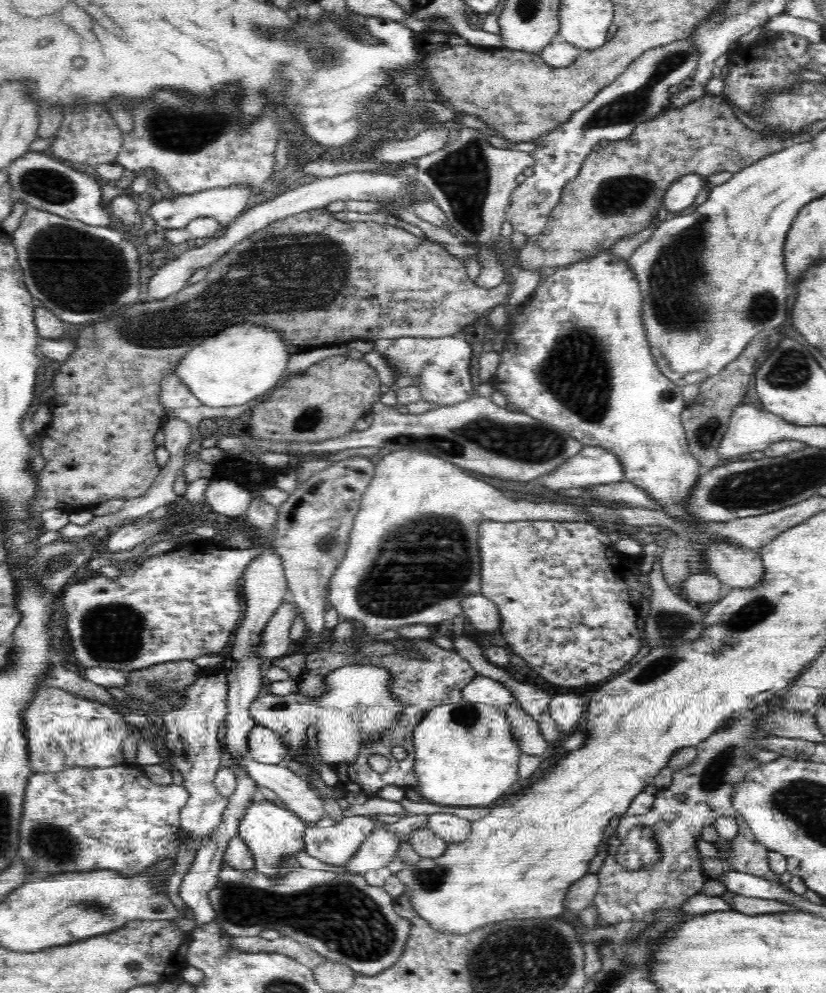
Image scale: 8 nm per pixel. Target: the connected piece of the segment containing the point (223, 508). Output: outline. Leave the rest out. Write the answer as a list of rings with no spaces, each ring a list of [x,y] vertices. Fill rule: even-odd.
[[[215,475],[205,490],[205,496],[212,512],[229,517],[242,516],[253,499],[252,492],[244,485],[230,479],[215,478]]]

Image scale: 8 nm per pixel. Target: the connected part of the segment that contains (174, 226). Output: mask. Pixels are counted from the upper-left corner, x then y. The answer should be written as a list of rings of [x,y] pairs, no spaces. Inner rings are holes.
[[[230,185],[229,187],[218,187],[208,189],[192,195],[181,195],[176,200],[167,200],[158,197],[152,207],[146,212],[148,217],[152,217],[158,229],[163,232],[165,230],[180,230],[184,228],[191,220],[200,218],[200,216],[212,217],[221,224],[227,226],[246,211],[246,204],[252,189],[248,185]]]

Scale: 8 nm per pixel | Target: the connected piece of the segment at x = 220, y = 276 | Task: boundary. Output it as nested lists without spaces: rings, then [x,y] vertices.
[[[327,208],[307,210],[286,218],[277,220],[268,224],[267,227],[253,232],[247,236],[241,243],[234,245],[226,254],[223,254],[216,262],[213,262],[208,269],[208,274],[204,280],[186,285],[182,290],[176,291],[168,298],[160,302],[147,300],[129,305],[122,312],[117,313],[111,318],[102,320],[100,323],[89,323],[82,328],[75,340],[76,349],[62,363],[60,372],[54,377],[52,387],[55,395],[52,406],[52,418],[48,426],[37,436],[40,438],[40,452],[46,460],[46,466],[37,472],[37,491],[31,502],[29,514],[33,518],[40,517],[44,510],[50,508],[60,508],[66,514],[80,512],[84,509],[90,509],[101,502],[112,498],[138,498],[144,496],[146,491],[152,486],[161,467],[158,466],[154,450],[158,444],[154,442],[154,436],[160,432],[163,421],[166,416],[166,410],[160,403],[161,379],[168,373],[173,372],[176,364],[182,360],[184,354],[196,346],[203,344],[208,337],[216,333],[222,333],[224,328],[230,328],[235,324],[252,323],[266,328],[272,327],[282,333],[283,340],[299,352],[310,352],[314,348],[328,347],[329,345],[345,343],[352,340],[376,341],[379,339],[396,339],[403,337],[419,338],[441,338],[452,336],[460,332],[466,325],[472,324],[477,318],[480,318],[484,311],[490,310],[498,305],[508,304],[510,293],[513,289],[514,282],[509,278],[504,283],[489,289],[483,289],[478,286],[469,276],[465,269],[464,263],[448,253],[444,246],[430,239],[422,239],[411,232],[398,228],[397,226],[386,223],[366,222],[342,222],[335,218],[333,213]]]

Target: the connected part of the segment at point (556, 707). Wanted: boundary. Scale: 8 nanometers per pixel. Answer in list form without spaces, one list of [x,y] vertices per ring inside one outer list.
[[[575,693],[558,694],[549,700],[551,717],[565,737],[575,733],[585,715],[586,703]]]

